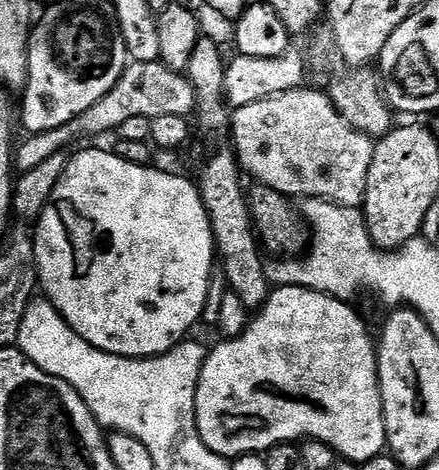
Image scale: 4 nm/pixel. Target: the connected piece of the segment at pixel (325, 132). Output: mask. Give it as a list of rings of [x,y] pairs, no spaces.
[[[302,87],[289,89],[259,103],[247,103],[231,113],[232,148],[237,155],[237,163],[246,174],[249,173],[258,185],[271,187],[290,199],[316,199],[332,201],[334,205],[358,208],[364,202],[367,191],[367,175],[371,171],[371,159],[375,148],[374,138],[358,129],[353,129],[341,117],[341,112],[333,106],[328,92]]]

